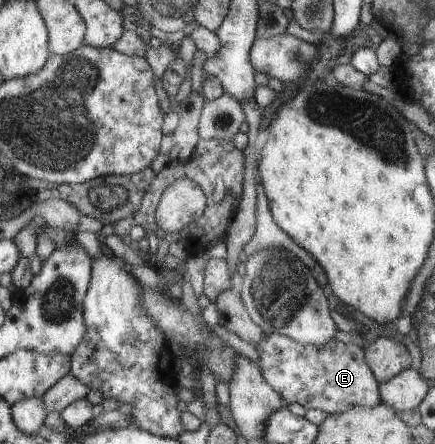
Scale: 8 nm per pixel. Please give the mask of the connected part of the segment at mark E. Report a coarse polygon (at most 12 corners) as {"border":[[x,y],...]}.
{"border":[[265,332],[256,351],[287,404],[382,402],[363,348]]}

